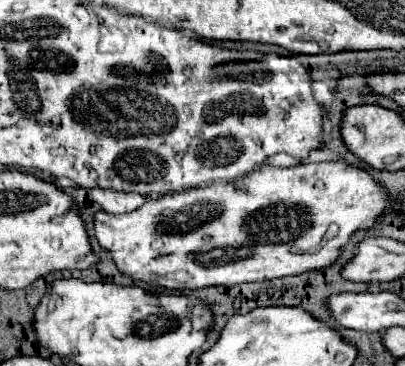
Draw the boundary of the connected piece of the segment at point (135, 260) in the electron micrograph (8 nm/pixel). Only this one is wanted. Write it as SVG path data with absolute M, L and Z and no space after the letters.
M344 162L298 164L294 168L264 164L240 182L212 184L174 196L152 198L146 200L144 206L118 216L100 210L94 214L94 228L98 244L110 254L120 274L188 294L214 284L234 286L326 268L338 258L340 248L354 230L372 228L376 224L376 218L388 206L386 200L382 186L378 186L368 172Z

